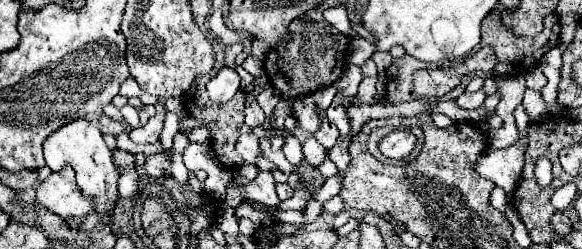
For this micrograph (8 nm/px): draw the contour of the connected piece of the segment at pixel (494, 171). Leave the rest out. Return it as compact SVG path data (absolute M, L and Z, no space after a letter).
M518 107L514 111L514 117L518 123L520 141L508 149L500 149L500 151L486 147L486 151L482 153L482 157L478 157L478 163L474 167L480 177L486 177L496 187L504 189L508 195L514 193L514 189L518 187L518 183L522 179L524 153L526 153L526 143L528 143L526 141L526 127L530 123L530 119L522 107Z

